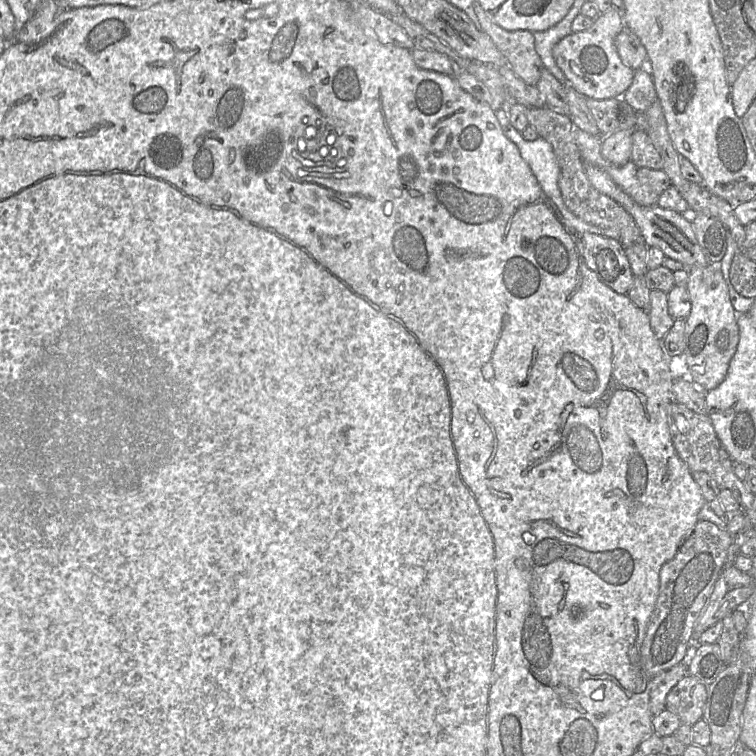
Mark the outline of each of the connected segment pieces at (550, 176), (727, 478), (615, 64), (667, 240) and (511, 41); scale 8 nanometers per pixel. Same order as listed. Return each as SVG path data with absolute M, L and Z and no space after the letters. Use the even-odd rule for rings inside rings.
M501 107L501 108L495 109L494 112L495 112L495 116L498 119L498 122L502 128L504 135L508 139L510 139L513 143L516 144L516 146L519 149L521 157L525 160L525 162L530 167L530 169L533 172L534 176L536 177L539 185L541 186L543 192L554 202L554 204L557 206L557 208L559 209L563 218L568 222L568 224L581 237L584 233L593 233L593 234L601 235L604 237L616 239L619 241L619 231L618 230L610 230L610 229L603 230L597 226L594 226L594 225L584 222L583 220L579 219L572 212L570 212L568 210L568 208L566 207L566 205L562 199L561 191L558 186L560 167L559 167L557 158L554 154L552 145L542 137L538 137L537 139L535 139L533 141L525 140L522 137L521 132L516 130L510 124L506 107Z
M672 401L668 407L667 421L673 446L690 471L706 472L717 482L720 488L731 490L740 504L741 511L748 519L747 513L752 508L755 494L751 493L744 481L734 474L732 459L719 441L710 417L697 414L684 405Z
M612 7L603 13L599 13L588 29L572 32L554 45L552 49L553 58L564 73L566 82L585 97L596 100L622 97L632 84L635 70L622 62L615 46L615 38L624 27L622 13Z
M584 165L584 171L592 186L621 205L634 219L640 229L643 241L648 247L659 248L666 257L681 262L685 268L705 267L710 262L699 246L688 215L665 209L657 204L655 206L640 206L627 195L612 178L603 170L589 165Z
M475 1L474 11L480 29L493 41L514 74L529 85L536 86L540 79L543 63L535 50L532 31L507 31L493 22Z

